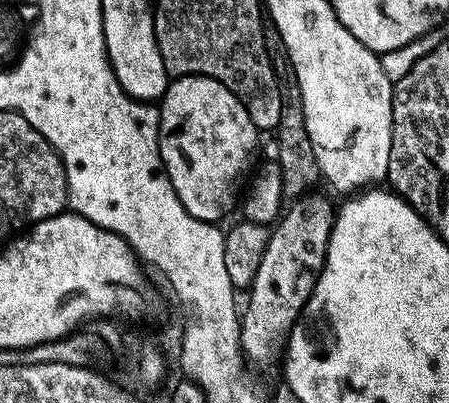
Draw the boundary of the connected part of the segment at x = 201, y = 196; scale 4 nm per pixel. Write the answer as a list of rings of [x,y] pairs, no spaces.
[[[201,74],[173,77],[164,97],[159,99],[158,109],[160,159],[182,208],[198,220],[219,223],[235,202],[237,205],[242,182],[240,186],[236,178],[249,173],[248,165],[256,150],[258,131],[254,120],[250,120],[250,112],[230,88]]]

